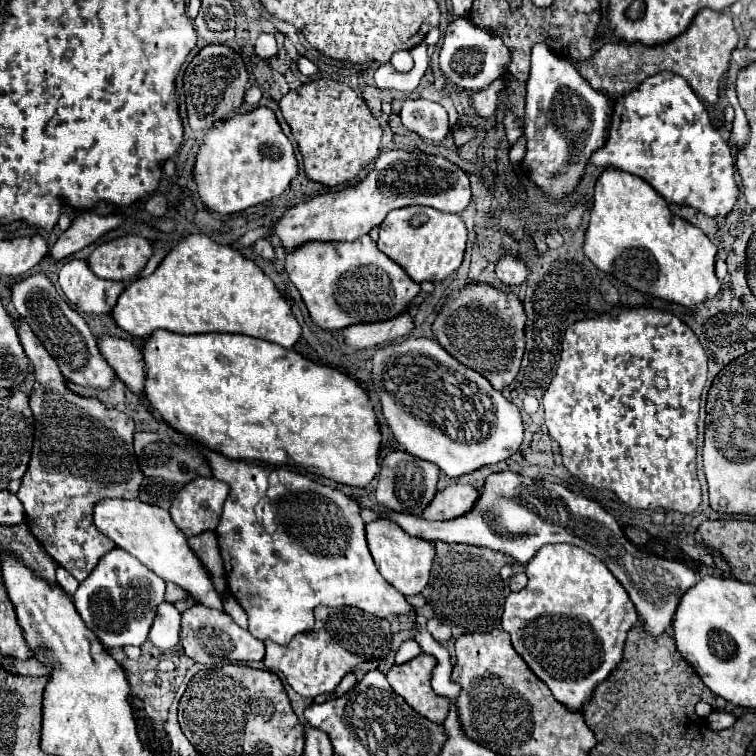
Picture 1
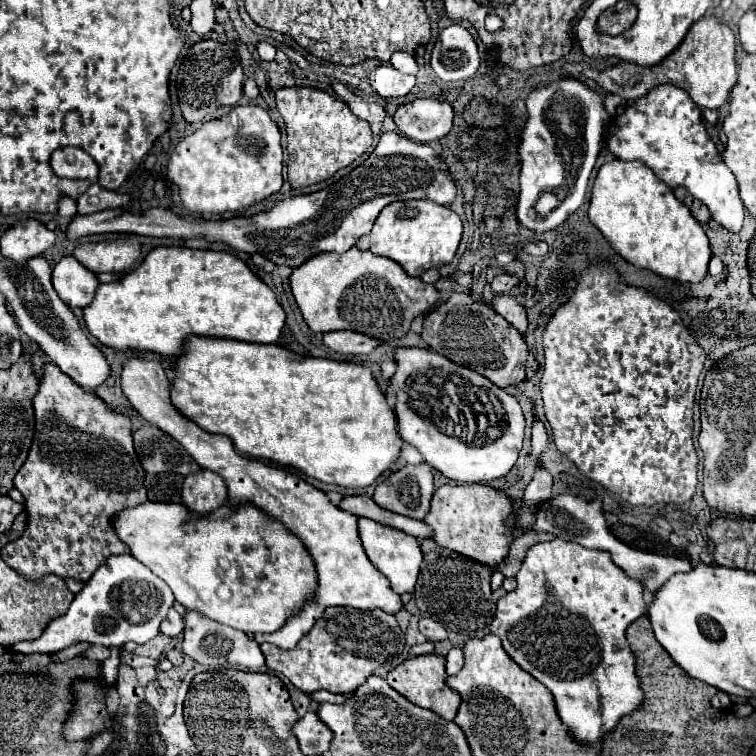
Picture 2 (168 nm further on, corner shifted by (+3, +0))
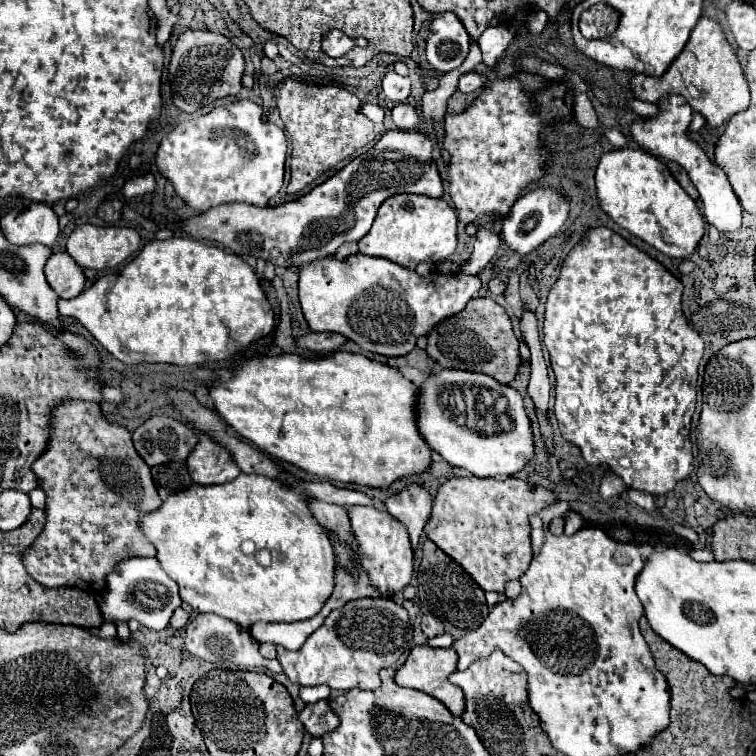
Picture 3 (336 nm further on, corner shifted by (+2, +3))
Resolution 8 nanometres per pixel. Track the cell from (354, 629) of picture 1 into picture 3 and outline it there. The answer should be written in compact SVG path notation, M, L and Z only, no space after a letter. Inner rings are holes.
M355 599L347 601L343 607L329 613L325 623L307 637L301 649L287 651L283 647L277 647L277 659L285 669L285 675L299 685L329 685L331 689L349 691L353 687L359 689L377 689L381 685L379 671L385 667L393 667L399 657L405 651L405 645L409 645L413 635L413 629L409 625L407 609L403 605L397 605L393 599Z

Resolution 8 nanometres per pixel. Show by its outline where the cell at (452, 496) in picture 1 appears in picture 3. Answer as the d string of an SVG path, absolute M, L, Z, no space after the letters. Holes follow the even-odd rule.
M465 477L465 479L447 479L433 501L431 517L425 525L427 537L451 559L455 559L469 575L471 579L483 589L483 591L495 591L503 593L505 583L511 579L519 579L531 565L533 551L531 551L531 527L529 519L543 511L545 507L555 505L559 499L553 491L545 487L531 487L529 483L507 477L507 479L479 479L479 477Z

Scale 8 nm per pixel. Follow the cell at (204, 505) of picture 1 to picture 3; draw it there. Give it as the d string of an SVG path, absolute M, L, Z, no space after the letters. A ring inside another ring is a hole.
M201 433L193 453L187 457L187 469L195 483L199 485L215 485L233 481L241 469L233 463L233 457L225 447L221 447L211 435Z

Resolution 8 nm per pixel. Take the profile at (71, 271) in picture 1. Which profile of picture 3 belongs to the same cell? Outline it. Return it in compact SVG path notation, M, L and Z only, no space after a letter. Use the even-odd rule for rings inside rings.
M53 253L45 265L45 277L61 299L75 299L85 287L83 269L73 263L69 253Z

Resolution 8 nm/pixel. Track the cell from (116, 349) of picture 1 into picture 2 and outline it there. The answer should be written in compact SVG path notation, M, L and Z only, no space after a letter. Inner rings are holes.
M126 358L122 364L122 392L130 400L132 408L150 424L158 426L166 434L170 434L176 442L184 446L184 450L204 468L212 470L222 476L222 480L228 486L228 506L240 508L246 504L252 504L260 512L264 512L268 518L274 518L276 522L284 524L284 528L298 536L304 544L306 552L314 560L316 566L316 594L304 602L298 614L288 616L286 624L272 632L272 634L256 634L254 640L258 644L270 642L278 648L292 650L298 640L316 624L318 618L322 618L324 608L328 606L352 606L358 610L374 610L380 608L388 614L396 614L402 608L400 596L388 586L388 580L368 562L368 556L364 554L360 536L358 536L358 518L350 512L340 510L336 504L330 502L330 498L304 482L302 478L276 468L272 464L266 464L262 460L254 458L242 458L230 442L228 436L210 434L202 428L198 428L194 422L182 418L182 414L172 406L168 394L170 394L170 380L166 378L164 368L156 360L146 358Z

